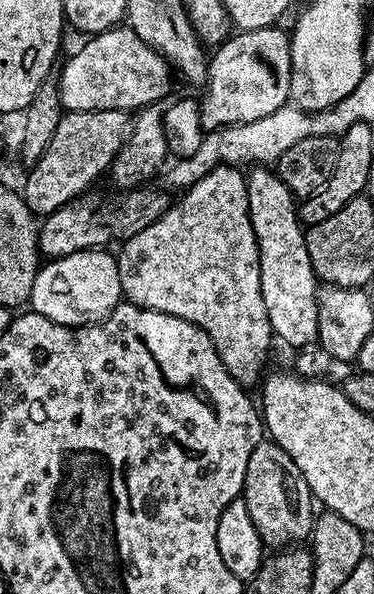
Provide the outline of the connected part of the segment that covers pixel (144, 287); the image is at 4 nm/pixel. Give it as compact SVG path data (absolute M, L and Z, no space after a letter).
M218 165L212 173L207 173L195 185L190 186L180 197L183 198L180 201L178 198L171 208L167 209L165 215L161 215L161 219L157 219L157 223L149 223L149 227L145 227L145 231L141 231L137 235L133 235L129 240L122 242L120 249L123 250L118 250L117 260L119 262L123 297L130 304L140 305L153 311L161 311L165 315L177 315L177 319L185 319L189 323L201 327L201 331L205 331L205 335L209 335L209 339L213 343L221 363L229 371L229 375L233 375L233 379L244 387L258 386L265 373L263 364L267 361L267 352L271 349L273 334L269 323L269 315L265 311L265 299L261 295L259 247L253 231L253 223L251 222L251 208L247 198L247 177L242 168L233 165Z

